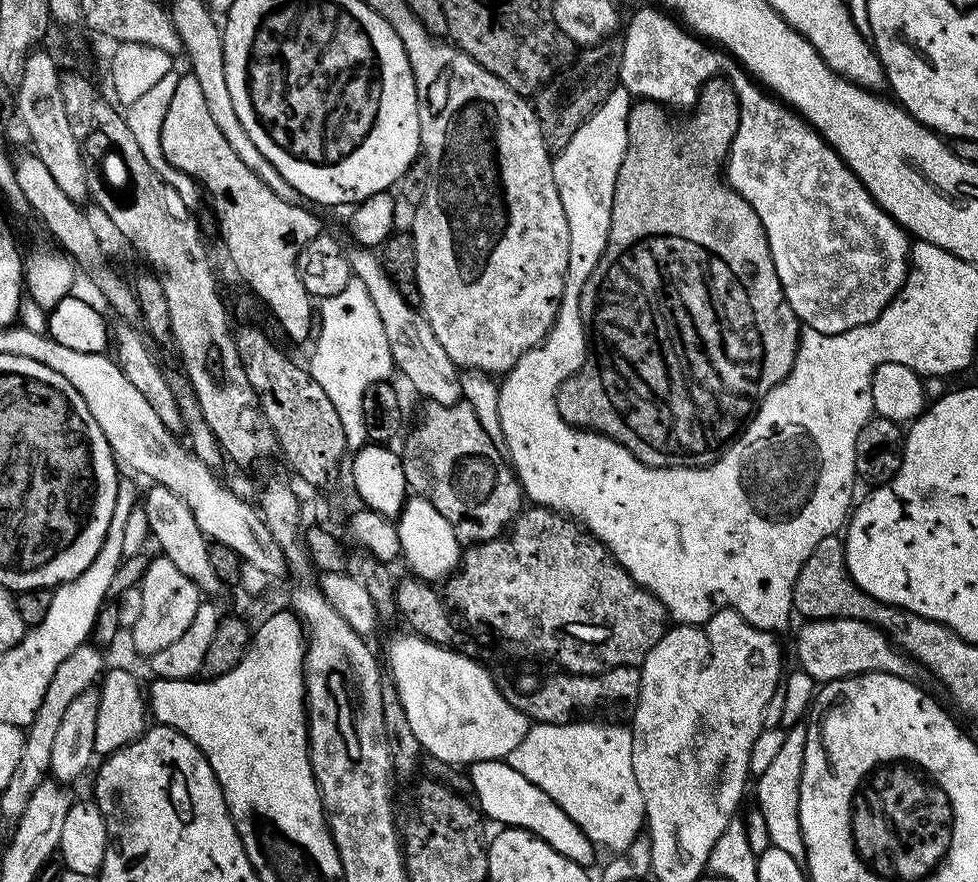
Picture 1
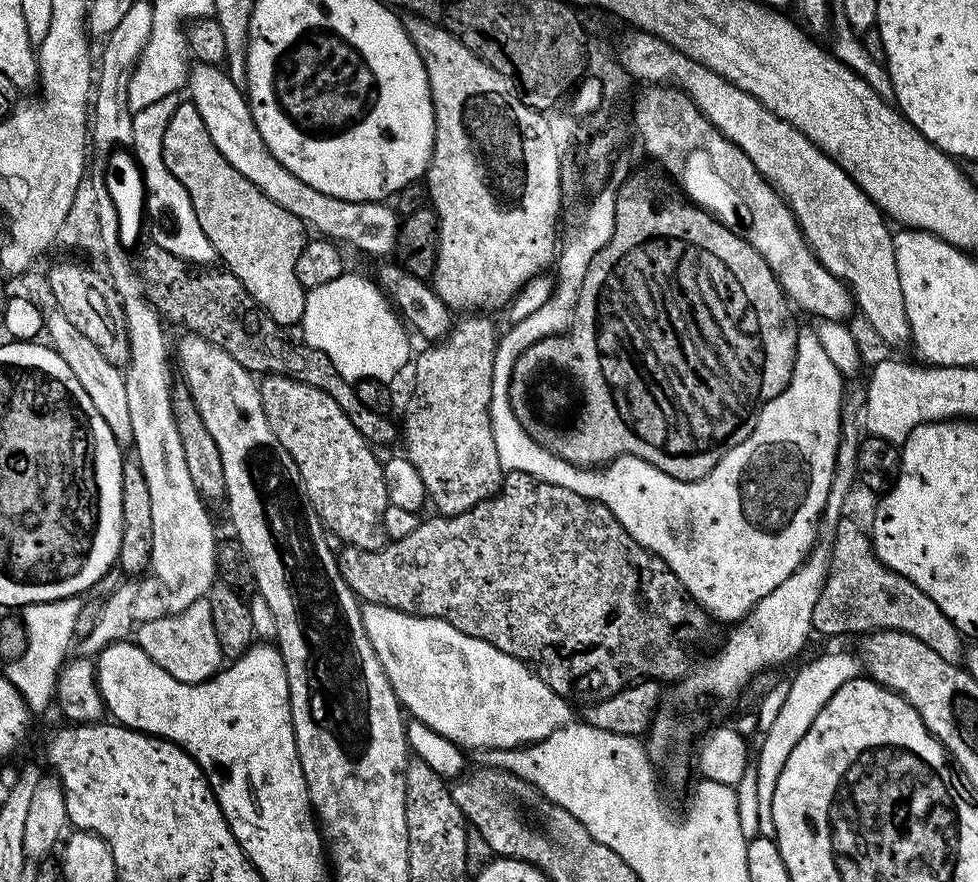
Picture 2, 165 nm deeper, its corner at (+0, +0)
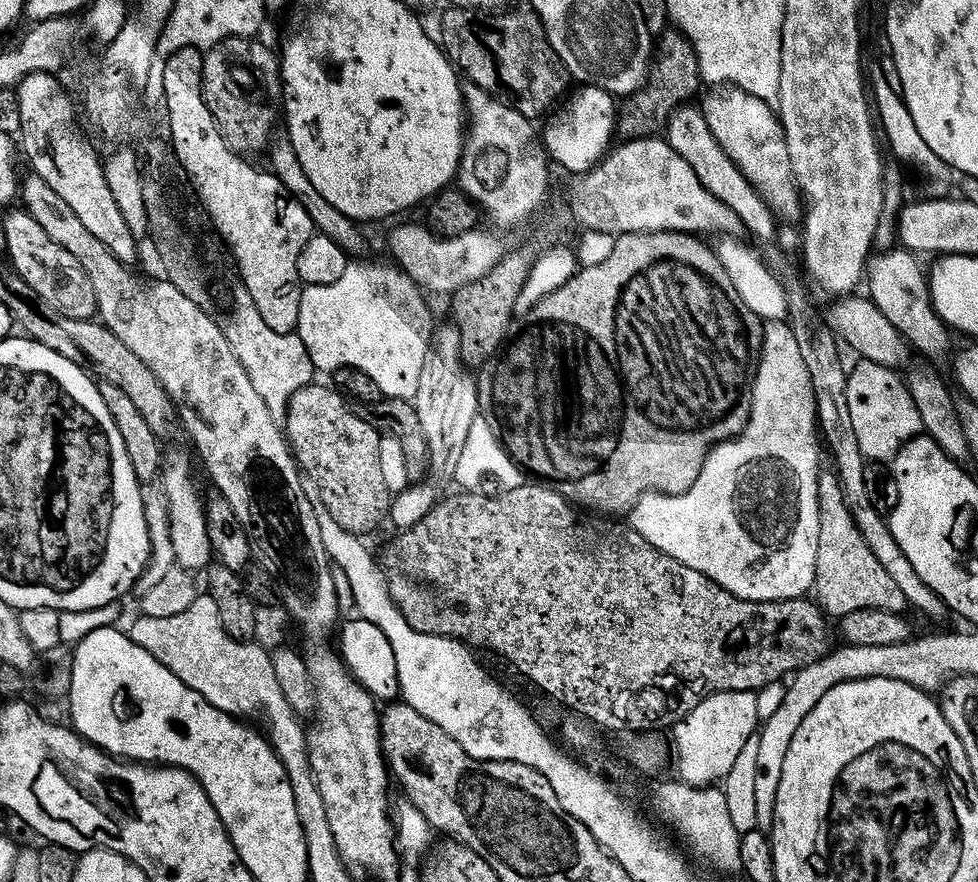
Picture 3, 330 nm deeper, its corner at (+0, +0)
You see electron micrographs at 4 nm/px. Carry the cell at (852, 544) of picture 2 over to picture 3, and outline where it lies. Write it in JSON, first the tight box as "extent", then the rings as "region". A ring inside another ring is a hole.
{"extent":[814,471,906,618],"region":[[[821,471],[818,478],[818,550],[816,551],[816,583],[814,585],[815,603],[829,617],[839,618],[854,614],[854,610],[877,608],[886,612],[905,611],[906,605],[902,590],[894,583],[894,578],[886,574],[882,562],[874,558],[870,546],[862,534],[848,503],[840,478],[835,471]]]}

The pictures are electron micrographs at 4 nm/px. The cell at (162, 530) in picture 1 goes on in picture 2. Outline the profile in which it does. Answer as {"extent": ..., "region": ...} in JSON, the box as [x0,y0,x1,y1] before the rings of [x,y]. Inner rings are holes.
{"extent":[44,306,132,446],"region":[[[52,306],[44,312],[44,326],[47,339],[51,347],[56,349],[57,354],[70,366],[74,373],[74,378],[78,378],[78,383],[82,385],[82,390],[90,394],[90,402],[94,402],[94,410],[102,414],[102,422],[110,426],[114,438],[122,446],[132,444],[132,427],[130,426],[130,405],[126,399],[126,382],[121,365],[110,362],[86,334],[81,334],[74,325],[68,321],[66,314],[62,314],[59,308]]]}

